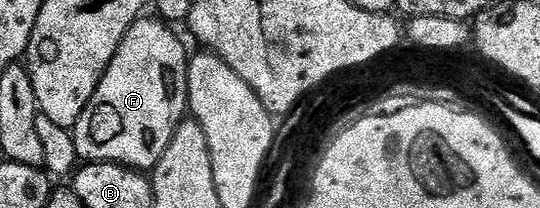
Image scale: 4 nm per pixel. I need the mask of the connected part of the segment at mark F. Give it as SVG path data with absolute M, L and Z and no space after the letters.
M147 16L131 24L93 99L77 119L73 130L75 146L84 162L108 161L140 171L154 170L177 127L188 116L189 52L170 24Z

